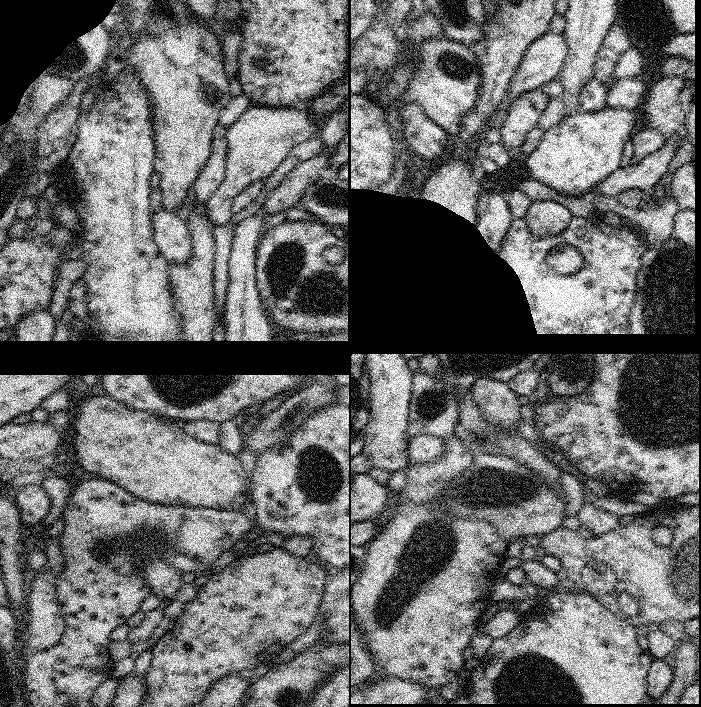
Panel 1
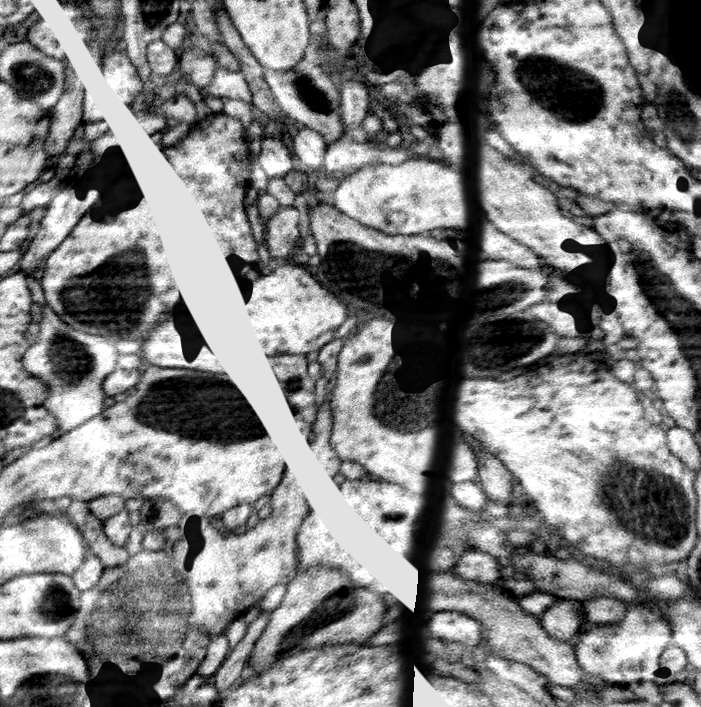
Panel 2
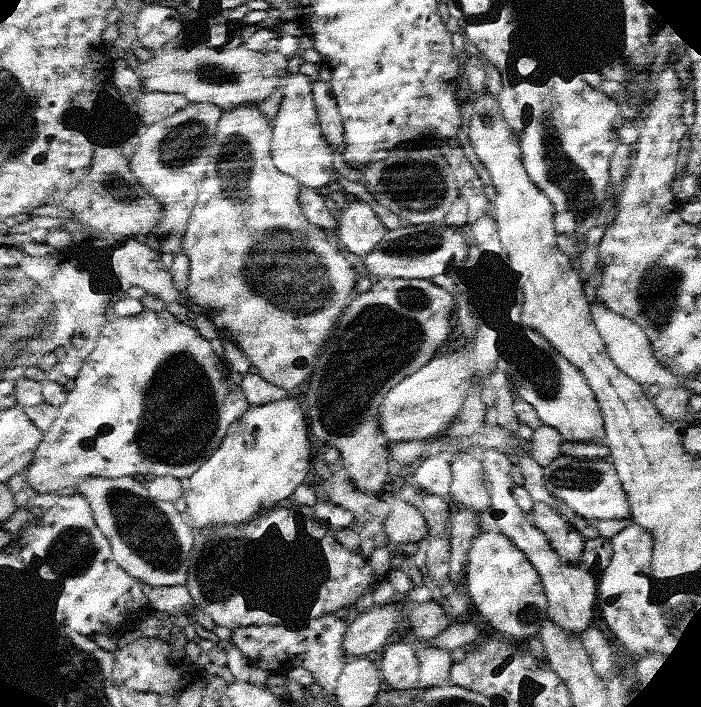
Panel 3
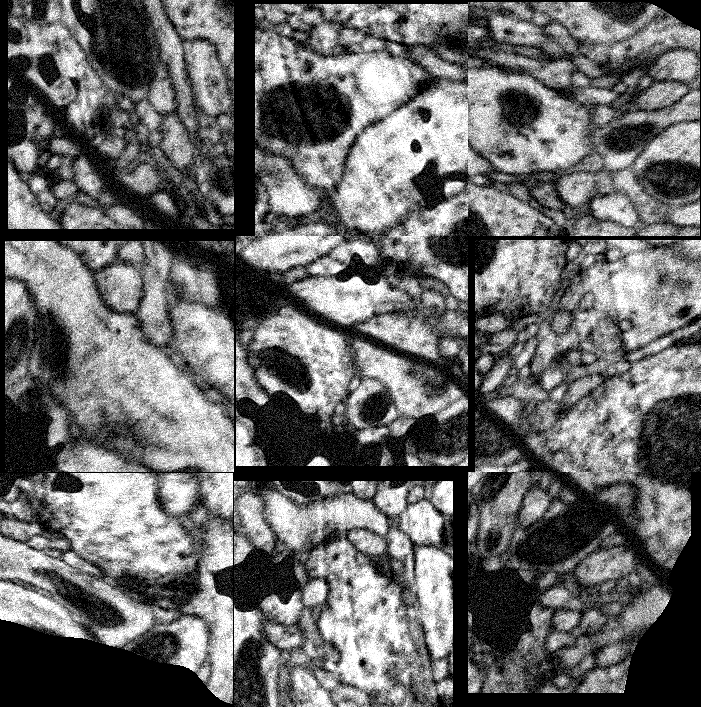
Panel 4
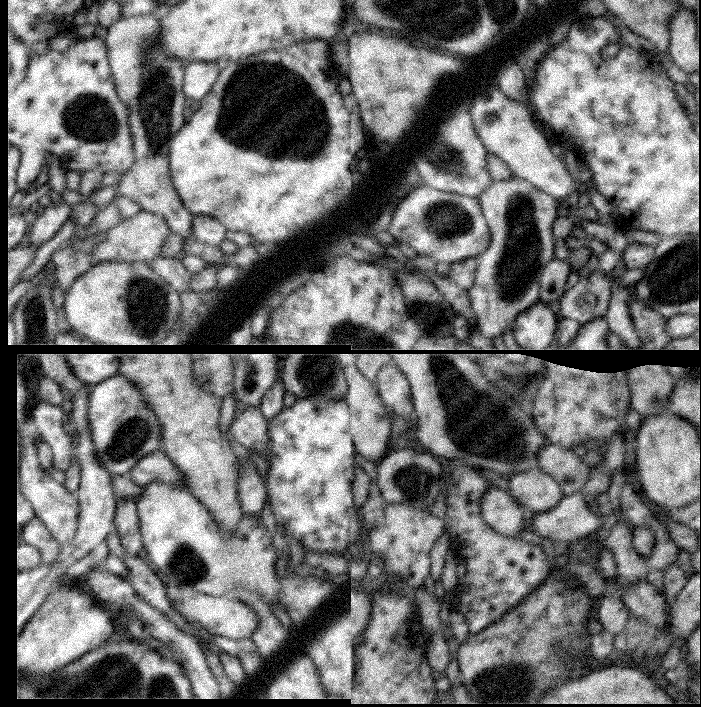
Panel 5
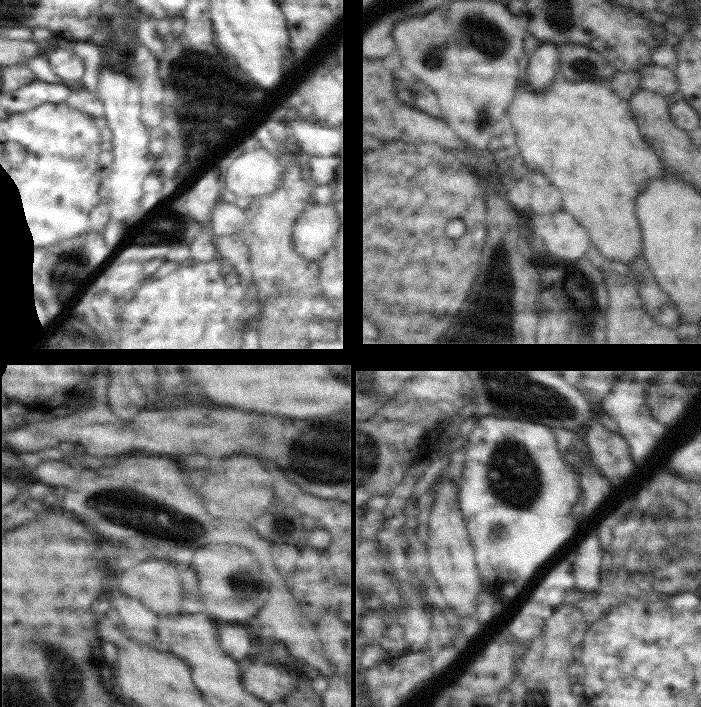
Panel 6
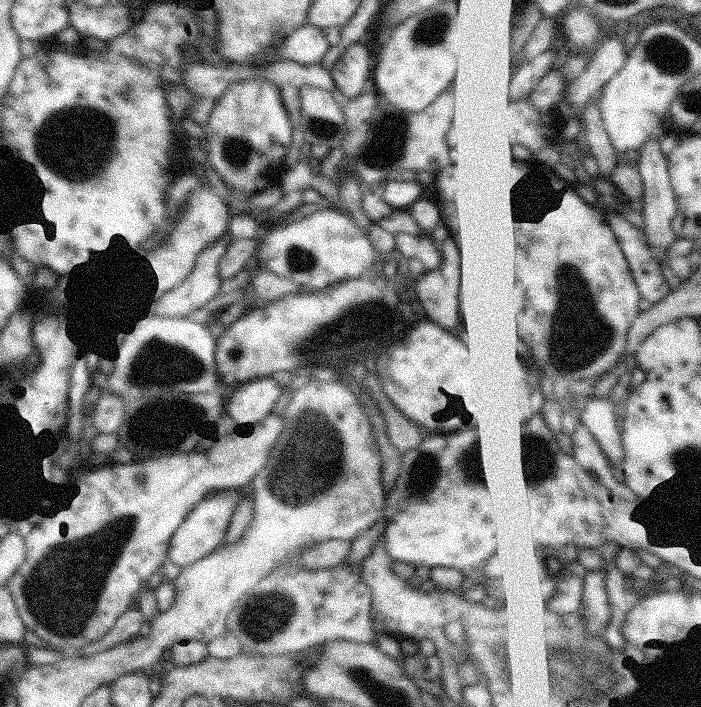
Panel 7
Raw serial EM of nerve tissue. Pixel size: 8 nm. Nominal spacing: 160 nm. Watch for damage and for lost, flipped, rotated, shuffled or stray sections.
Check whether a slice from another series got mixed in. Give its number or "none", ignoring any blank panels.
6

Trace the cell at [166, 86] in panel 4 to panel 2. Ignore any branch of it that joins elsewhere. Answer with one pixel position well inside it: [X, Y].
[161, 59]

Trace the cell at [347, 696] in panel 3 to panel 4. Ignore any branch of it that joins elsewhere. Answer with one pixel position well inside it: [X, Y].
[204, 71]

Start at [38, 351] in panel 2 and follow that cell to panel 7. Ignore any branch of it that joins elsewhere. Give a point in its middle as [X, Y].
[601, 418]

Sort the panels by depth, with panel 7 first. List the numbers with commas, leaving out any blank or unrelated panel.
7, 2, 3, 5, 1, 4

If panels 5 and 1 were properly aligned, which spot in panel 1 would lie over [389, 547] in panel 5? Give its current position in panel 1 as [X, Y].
[141, 699]

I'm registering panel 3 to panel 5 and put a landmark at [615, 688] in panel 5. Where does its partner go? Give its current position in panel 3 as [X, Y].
[277, 488]

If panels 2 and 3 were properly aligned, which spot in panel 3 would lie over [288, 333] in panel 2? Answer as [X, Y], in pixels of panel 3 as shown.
[250, 424]

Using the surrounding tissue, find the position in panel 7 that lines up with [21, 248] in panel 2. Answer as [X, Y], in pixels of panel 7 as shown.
[673, 275]

